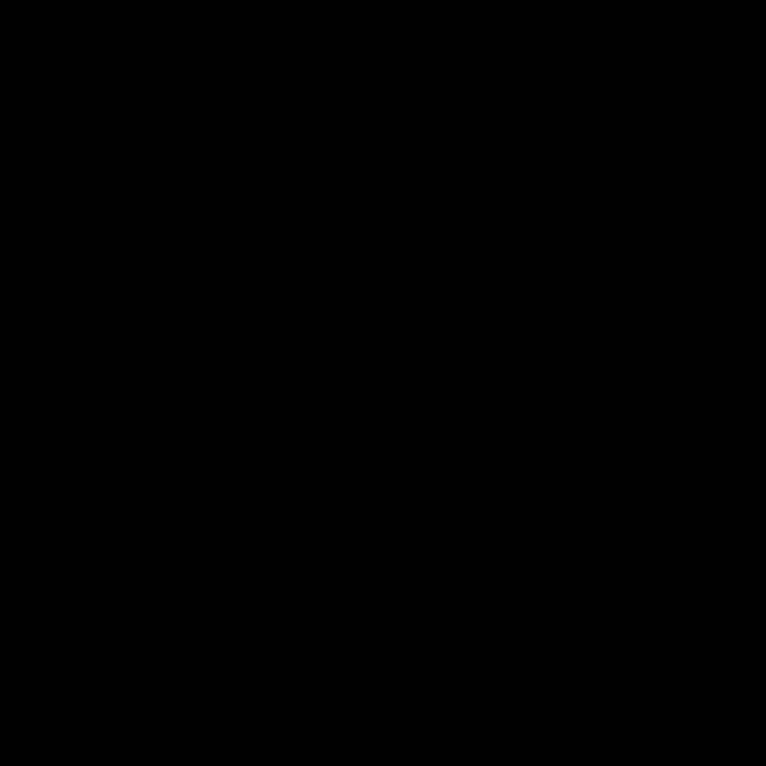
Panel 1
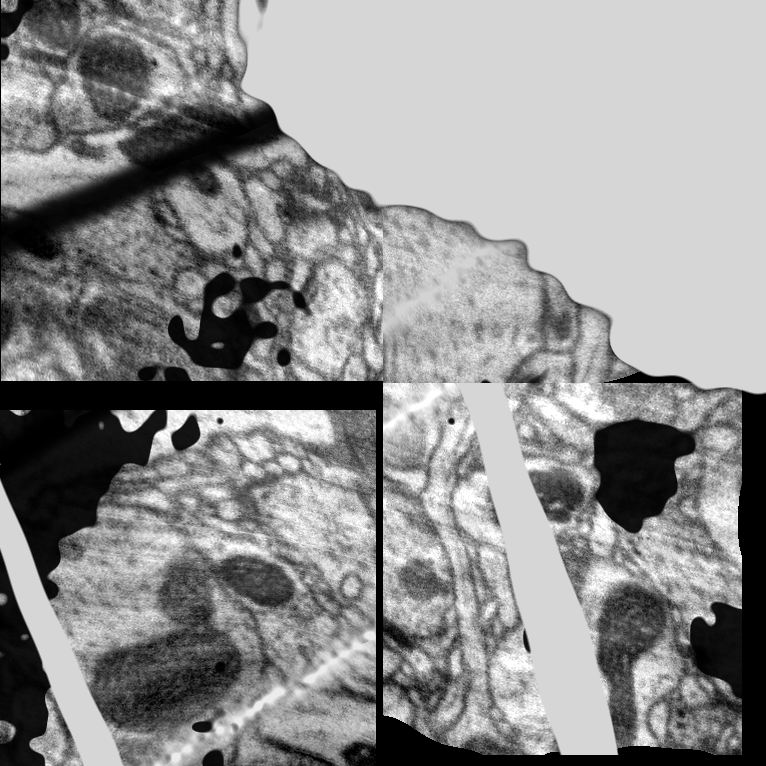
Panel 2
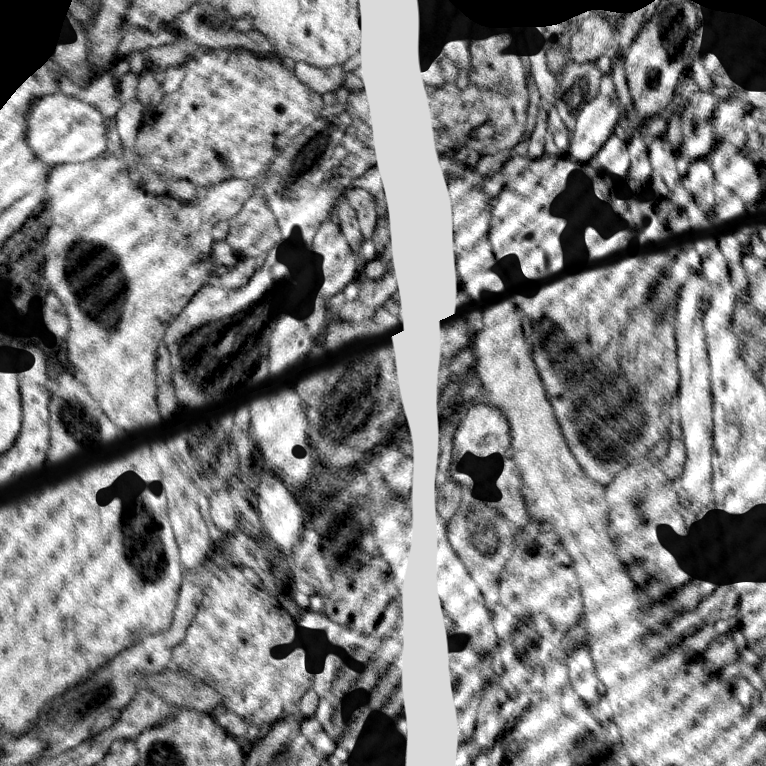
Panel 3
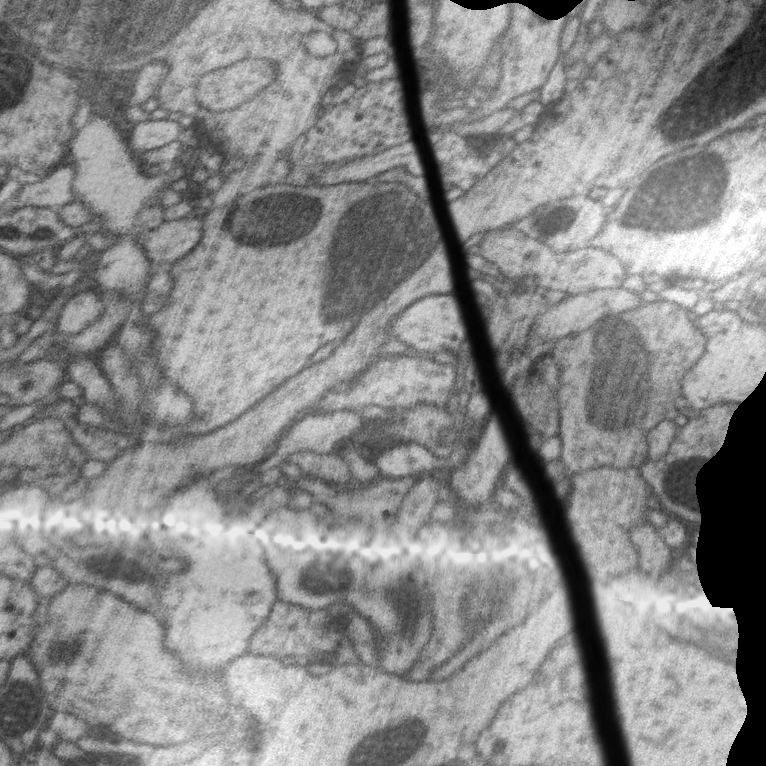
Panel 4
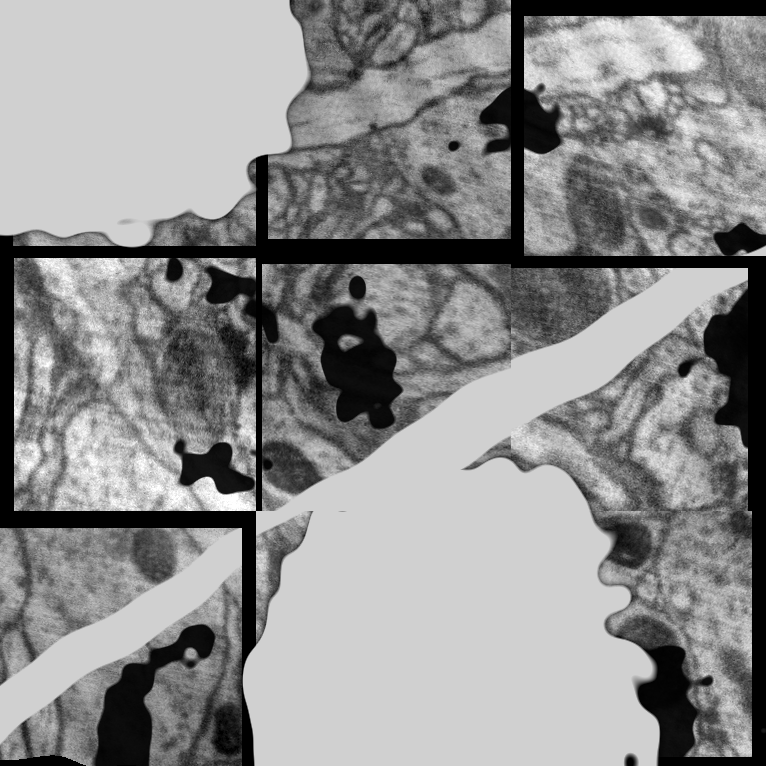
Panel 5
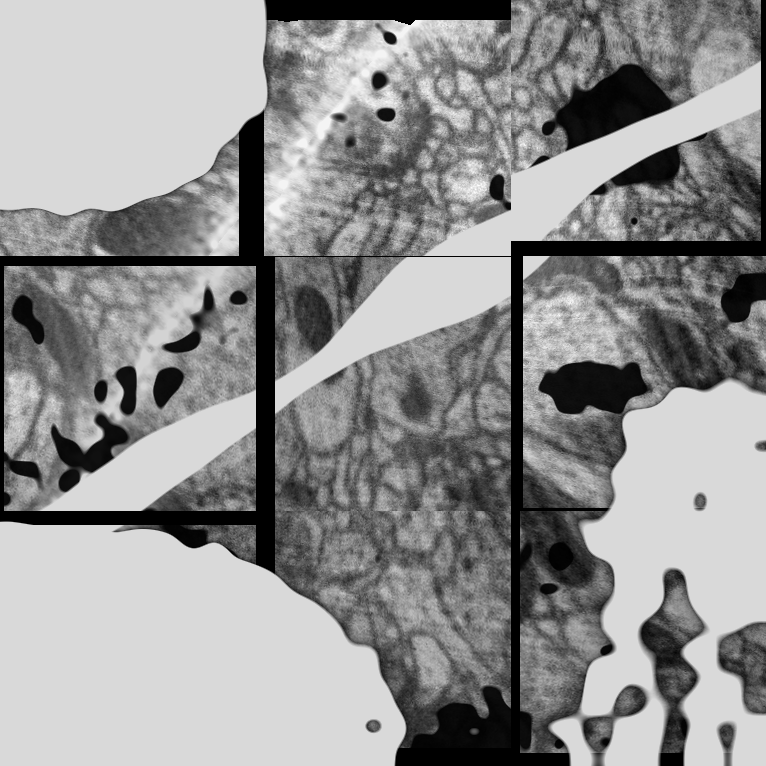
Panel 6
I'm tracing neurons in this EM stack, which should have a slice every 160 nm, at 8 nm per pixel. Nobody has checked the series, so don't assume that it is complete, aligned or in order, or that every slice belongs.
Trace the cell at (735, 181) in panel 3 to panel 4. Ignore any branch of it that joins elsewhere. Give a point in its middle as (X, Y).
(54, 190)

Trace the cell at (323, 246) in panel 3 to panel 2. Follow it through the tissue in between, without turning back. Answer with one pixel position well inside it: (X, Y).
(206, 194)

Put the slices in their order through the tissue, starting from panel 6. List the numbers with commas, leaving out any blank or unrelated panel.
6, 2, 5, 4, 3

